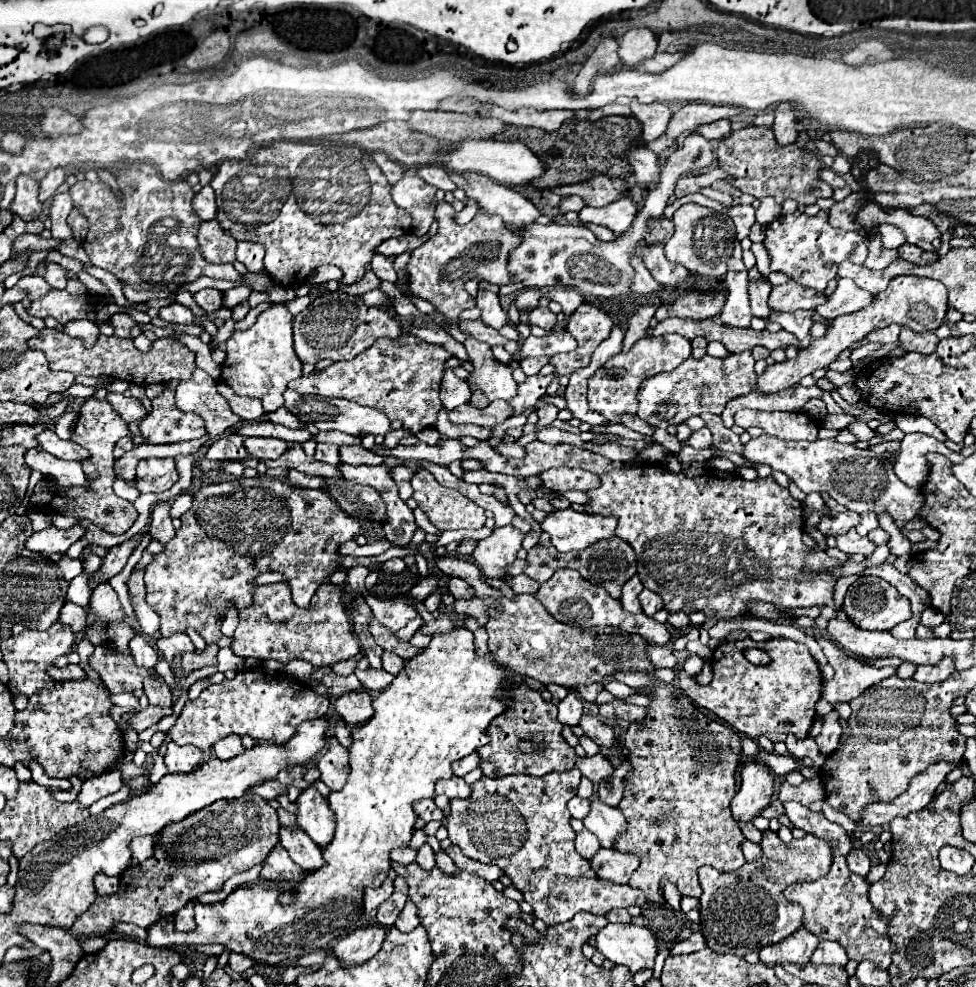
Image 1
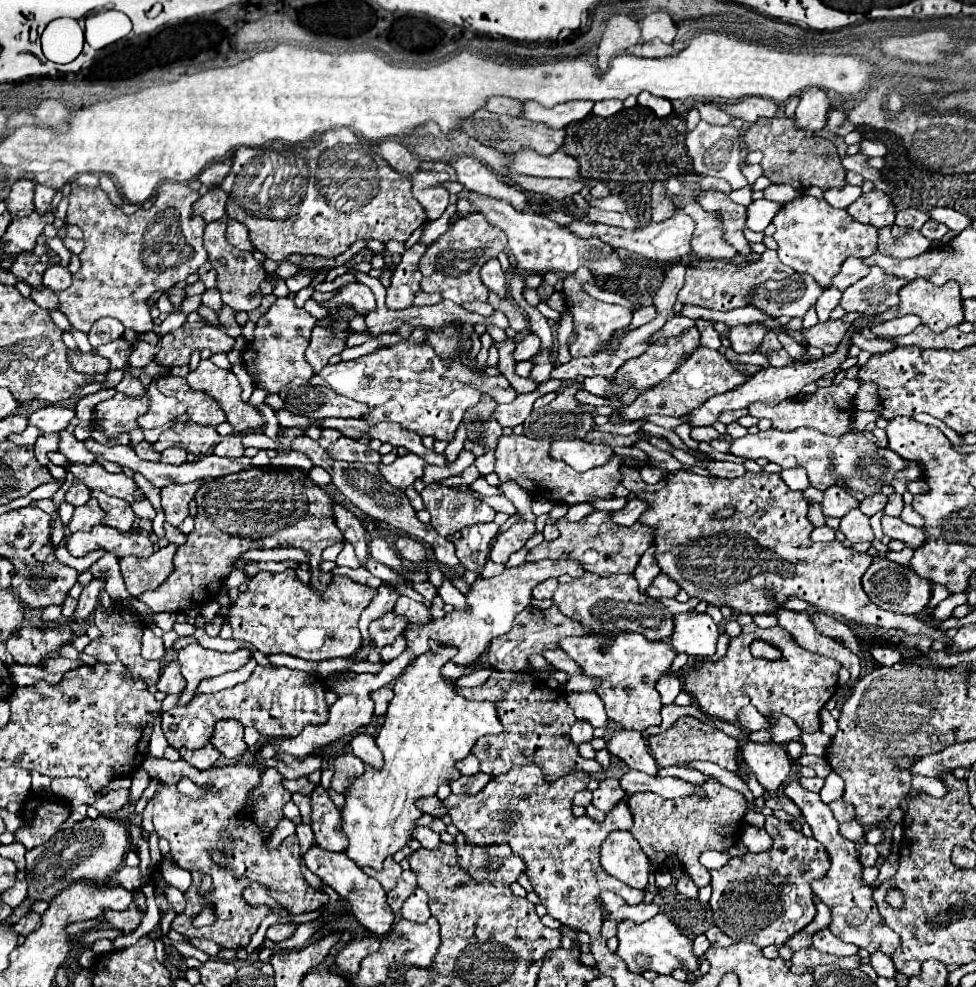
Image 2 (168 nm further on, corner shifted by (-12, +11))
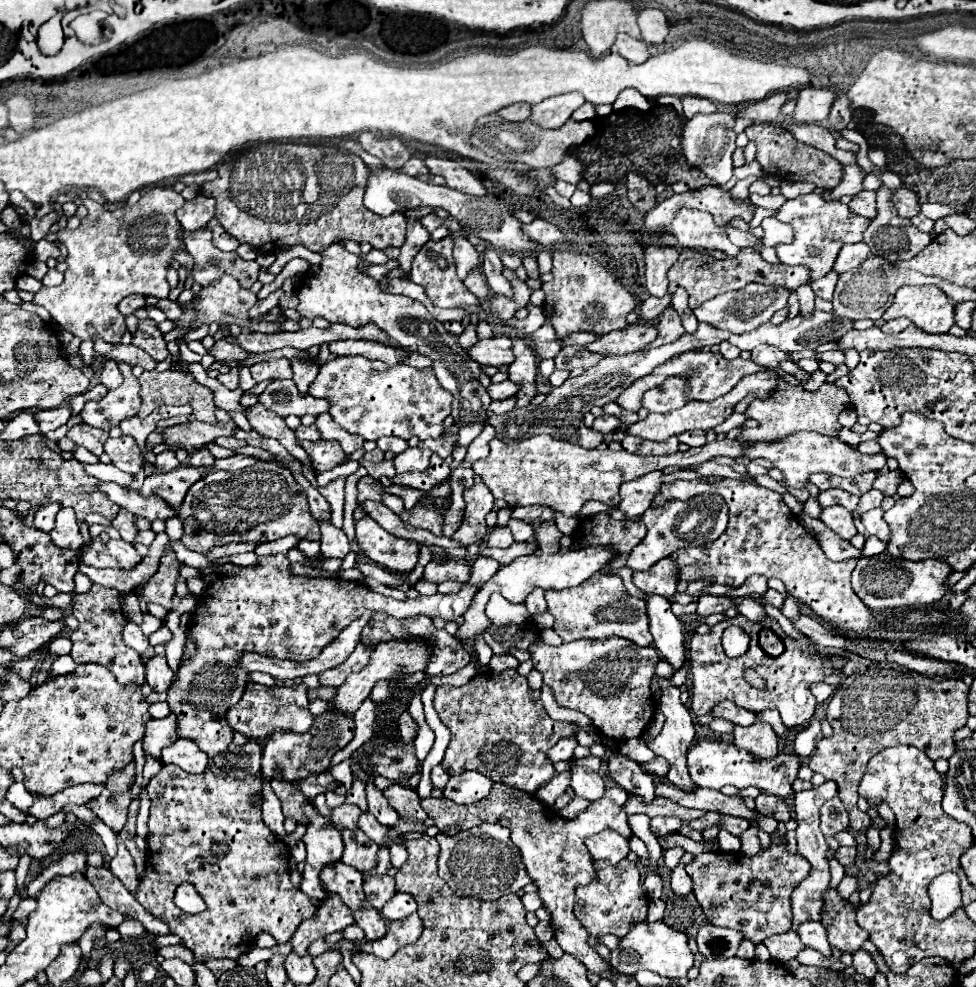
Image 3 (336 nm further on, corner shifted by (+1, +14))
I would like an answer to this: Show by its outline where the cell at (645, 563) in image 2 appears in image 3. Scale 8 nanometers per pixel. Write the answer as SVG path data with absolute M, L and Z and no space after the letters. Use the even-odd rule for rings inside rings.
M698 494L686 502L668 500L664 506L648 508L642 514L642 522L646 524L648 532L644 540L628 556L626 566L632 570L648 570L652 564L656 564L662 558L672 556L680 548L702 546L720 538L728 526L728 504L724 502L720 494L704 494L704 496Z

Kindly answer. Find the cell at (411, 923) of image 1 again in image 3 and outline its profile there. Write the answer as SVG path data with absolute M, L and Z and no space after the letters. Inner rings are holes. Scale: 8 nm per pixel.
M396 892L392 896L392 900L388 900L388 904L380 910L382 916L386 920L400 920L400 918L406 918L410 916L412 912L416 912L416 900L410 896L410 894L402 894L402 892Z

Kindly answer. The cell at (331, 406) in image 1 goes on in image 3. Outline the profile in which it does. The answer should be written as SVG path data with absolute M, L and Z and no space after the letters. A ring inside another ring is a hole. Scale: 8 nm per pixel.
M274 380L260 396L258 400L278 416L318 416L322 412L328 412L328 400L312 398L312 396L300 396L296 384L292 380Z

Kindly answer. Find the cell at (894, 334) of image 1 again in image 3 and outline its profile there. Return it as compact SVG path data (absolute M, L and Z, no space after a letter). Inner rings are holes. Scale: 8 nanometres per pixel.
M908 318L890 320L890 322L886 322L886 324L882 326L882 332L884 332L884 334L898 334L898 332L906 330L910 324L912 324L912 320L908 320Z

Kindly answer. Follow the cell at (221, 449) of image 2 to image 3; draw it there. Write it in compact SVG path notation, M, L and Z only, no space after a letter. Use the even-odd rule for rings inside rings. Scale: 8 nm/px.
M200 448L190 456L190 464L192 466L212 466L214 464L214 456L206 448Z

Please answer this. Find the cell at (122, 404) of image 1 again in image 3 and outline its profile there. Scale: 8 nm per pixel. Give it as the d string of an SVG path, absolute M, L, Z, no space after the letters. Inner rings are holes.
M106 360L102 370L100 370L100 382L106 386L106 388L116 388L122 384L122 374L118 370L118 364L112 362L112 360Z

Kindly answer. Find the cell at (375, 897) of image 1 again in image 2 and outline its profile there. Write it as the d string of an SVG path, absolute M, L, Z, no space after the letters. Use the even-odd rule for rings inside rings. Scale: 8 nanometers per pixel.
M391 857L385 859L385 863L383 863L383 871L381 871L381 873L377 873L377 871L369 871L369 875L375 877L375 879L381 883L381 887L383 887L385 891L391 891L391 889L397 885L397 881L401 879L401 873L403 873L401 865L395 863Z

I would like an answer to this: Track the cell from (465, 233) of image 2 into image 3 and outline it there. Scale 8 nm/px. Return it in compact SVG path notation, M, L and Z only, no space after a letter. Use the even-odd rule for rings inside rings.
M450 236L440 240L440 242L430 240L428 244L424 244L424 248L418 252L418 256L412 262L410 280L420 284L426 290L428 298L440 308L452 308L452 306L468 308L468 306L478 304L478 298L470 290L466 290L462 280L456 276L456 266L454 266L454 256L452 256L452 238Z

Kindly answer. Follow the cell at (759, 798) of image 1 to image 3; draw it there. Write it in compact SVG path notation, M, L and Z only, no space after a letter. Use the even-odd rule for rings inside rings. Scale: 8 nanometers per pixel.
M756 720L742 728L734 726L734 744L760 758L772 758L778 754L778 736L770 724Z

